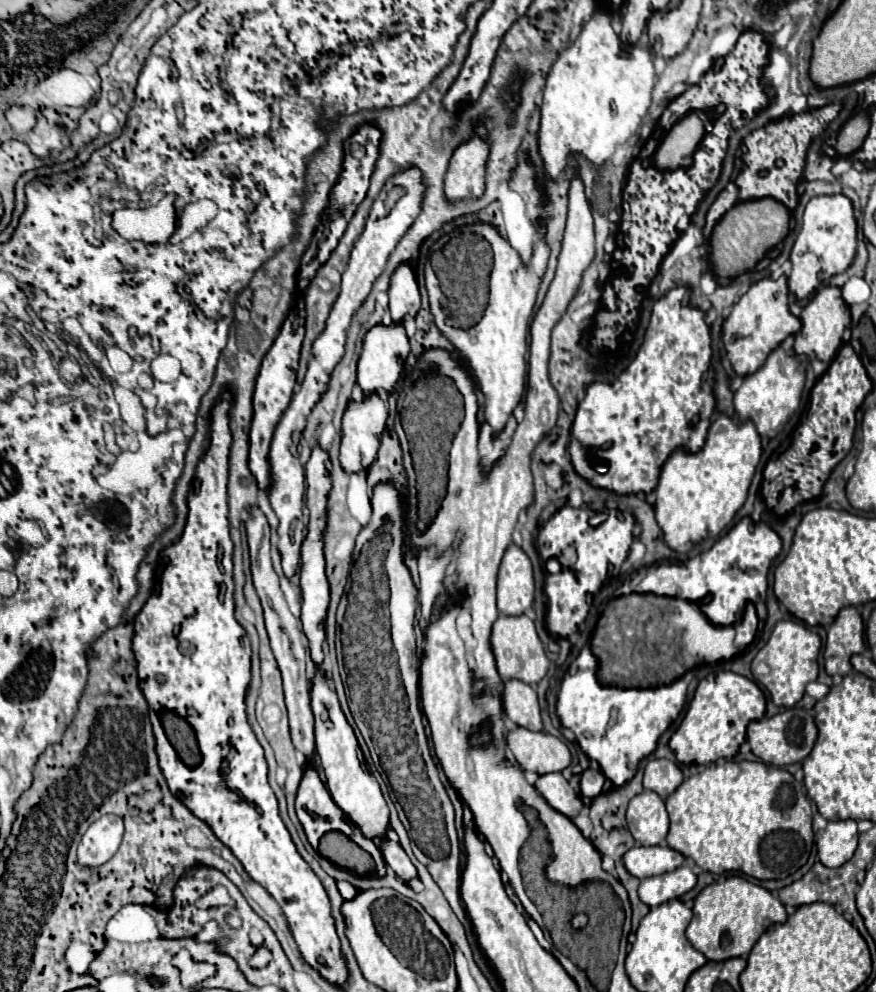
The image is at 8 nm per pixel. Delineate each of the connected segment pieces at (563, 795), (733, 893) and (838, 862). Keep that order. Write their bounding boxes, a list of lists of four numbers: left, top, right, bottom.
[[534,772,582,816],[686,876,786,962],[816,820,858,868]]

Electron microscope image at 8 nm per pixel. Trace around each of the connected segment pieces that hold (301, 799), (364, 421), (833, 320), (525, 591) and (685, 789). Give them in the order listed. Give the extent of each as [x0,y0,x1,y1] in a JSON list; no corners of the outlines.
[[296,766,386,878],[340,392,388,472],[794,286,850,364],[498,544,534,616],[666,760,814,880]]

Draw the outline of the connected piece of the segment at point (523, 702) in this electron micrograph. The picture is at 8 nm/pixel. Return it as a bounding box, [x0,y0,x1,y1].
[502,680,542,730]

